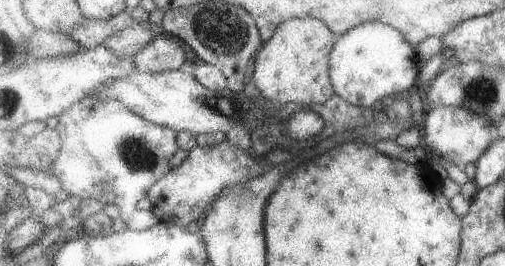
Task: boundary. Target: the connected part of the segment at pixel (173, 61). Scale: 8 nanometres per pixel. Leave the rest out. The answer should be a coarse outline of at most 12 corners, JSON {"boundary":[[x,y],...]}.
{"boundary":[[156,37],[134,56],[137,69],[162,72],[186,67],[184,48]]}

